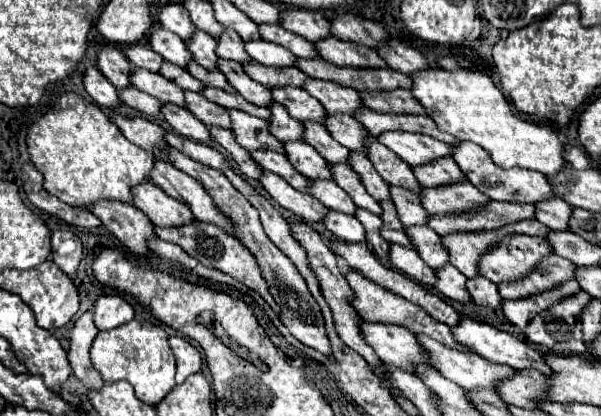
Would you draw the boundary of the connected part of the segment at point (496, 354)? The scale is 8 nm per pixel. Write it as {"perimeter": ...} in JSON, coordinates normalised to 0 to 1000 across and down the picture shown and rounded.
{"perimeter":[[[769,764],[762,788],[752,788],[759,817],[782,832],[792,851],[809,865],[852,880],[855,889],[895,889],[908,904],[918,904],[918,885],[912,885],[905,856],[879,832],[875,822],[825,793],[805,774],[792,774],[785,764]]]}

